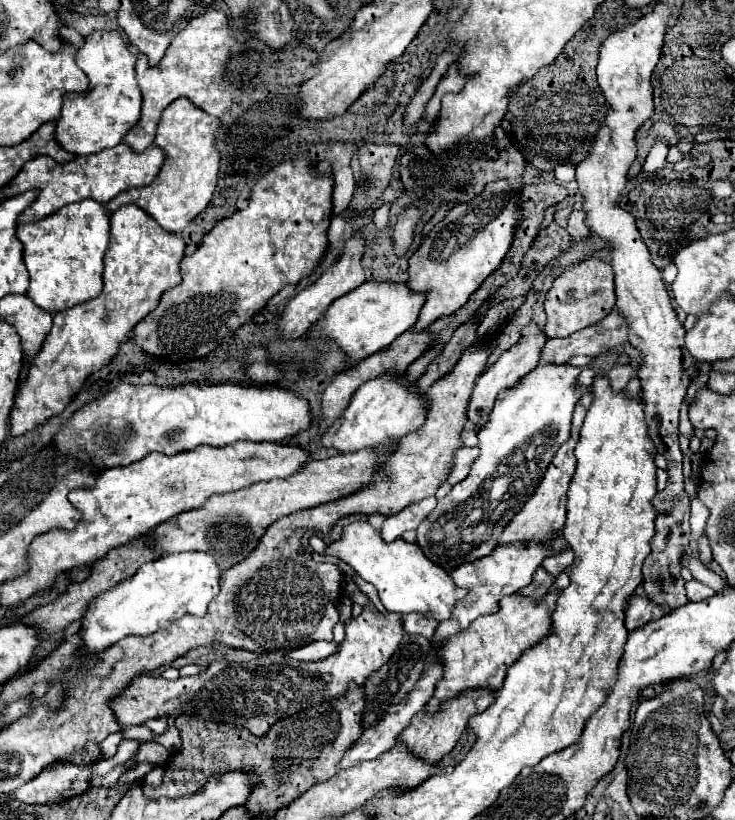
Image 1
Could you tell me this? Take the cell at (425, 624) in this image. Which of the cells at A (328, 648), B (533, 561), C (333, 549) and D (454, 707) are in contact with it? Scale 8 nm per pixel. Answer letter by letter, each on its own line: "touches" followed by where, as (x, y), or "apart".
A: apart
B: touches (435, 629)
C: touches (423, 613)
D: apart

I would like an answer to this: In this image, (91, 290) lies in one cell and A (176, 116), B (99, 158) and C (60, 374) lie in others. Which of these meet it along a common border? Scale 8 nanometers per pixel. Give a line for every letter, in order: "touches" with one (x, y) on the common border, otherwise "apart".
A: touches (106, 210)
B: touches (62, 207)
C: touches (101, 276)

